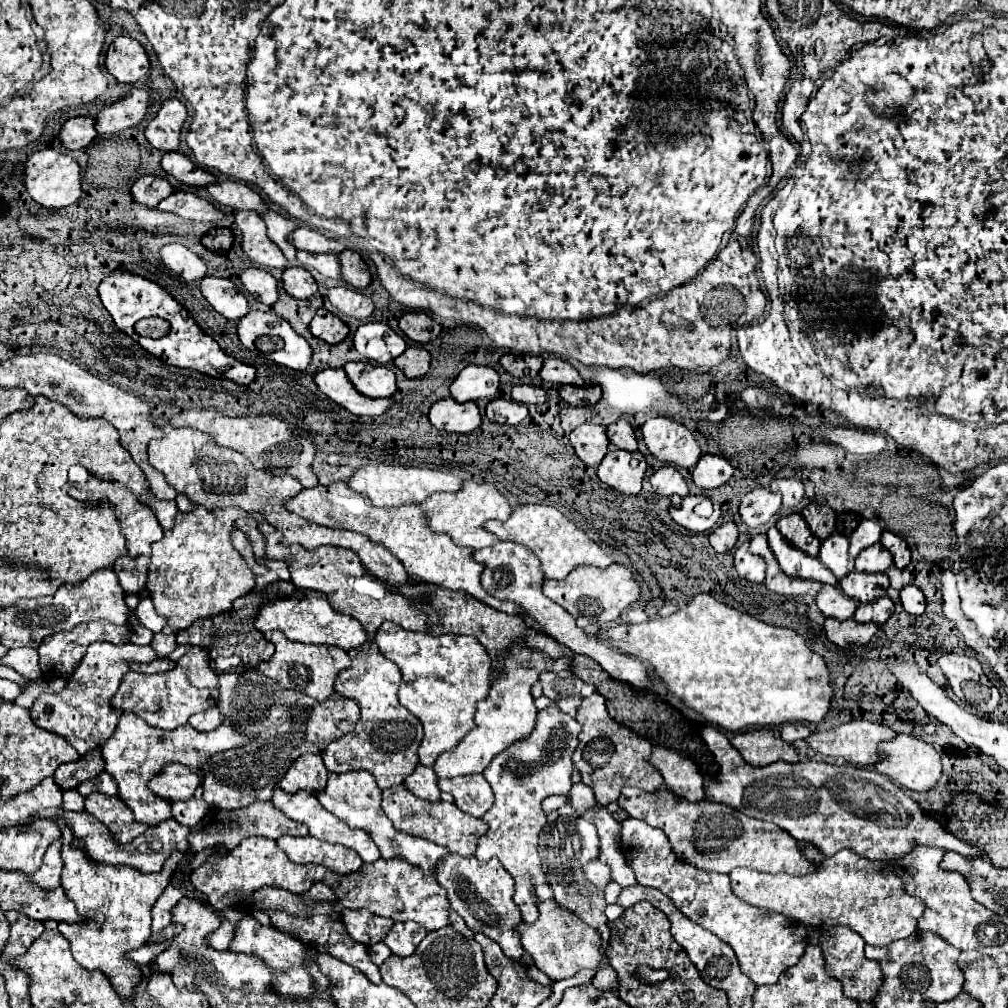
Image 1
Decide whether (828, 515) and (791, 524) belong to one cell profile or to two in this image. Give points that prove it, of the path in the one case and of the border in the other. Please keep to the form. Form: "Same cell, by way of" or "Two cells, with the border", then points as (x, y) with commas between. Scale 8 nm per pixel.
Two cells, with the border (801, 513), (802, 517), (804, 517), (804, 519), (806, 520), (806, 523), (808, 523), (808, 525), (811, 527), (813, 534), (817, 535), (821, 540)

